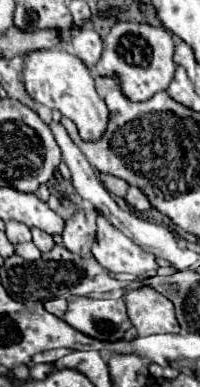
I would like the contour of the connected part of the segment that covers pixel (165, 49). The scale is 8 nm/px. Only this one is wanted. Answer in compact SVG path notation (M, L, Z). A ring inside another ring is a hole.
M116 22L104 40L104 52L96 64L96 74L110 76L110 72L118 72L124 96L134 102L144 102L156 92L168 88L176 70L172 56L174 40L166 28L136 22Z

